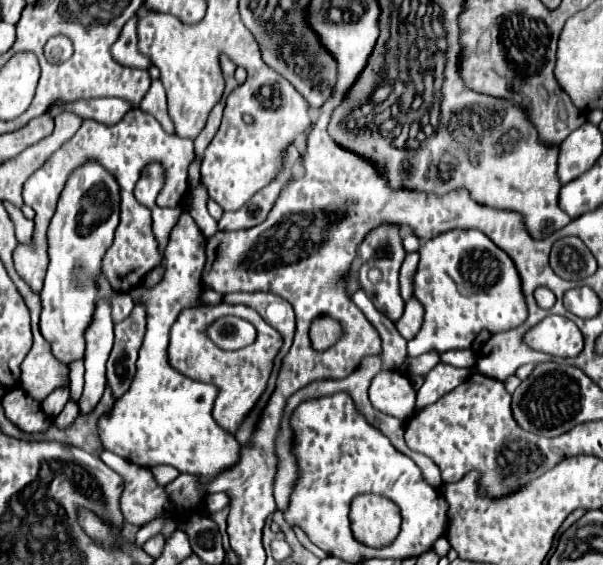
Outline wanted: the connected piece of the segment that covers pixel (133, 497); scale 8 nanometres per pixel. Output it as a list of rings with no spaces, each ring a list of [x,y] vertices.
[[[103,451],[101,459],[113,471],[125,479],[125,491],[121,497],[121,511],[127,523],[143,527],[157,517],[171,517],[169,495],[153,479],[153,473],[145,467],[133,465],[115,453]]]

